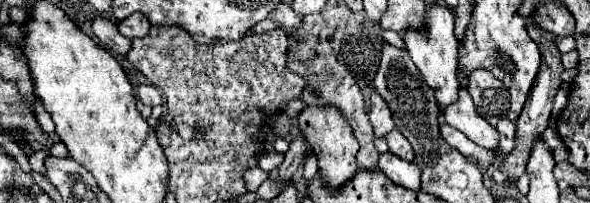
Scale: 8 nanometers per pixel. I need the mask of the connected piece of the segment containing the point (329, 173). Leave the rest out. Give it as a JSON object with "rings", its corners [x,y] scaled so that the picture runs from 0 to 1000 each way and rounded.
{"rings":[[[566,517],[515,527],[515,547],[505,567],[505,635],[522,695],[525,734],[536,754],[539,833],[559,921],[576,921],[586,882],[593,882],[607,842],[603,803],[607,695],[600,685],[600,655],[573,527]]]}

